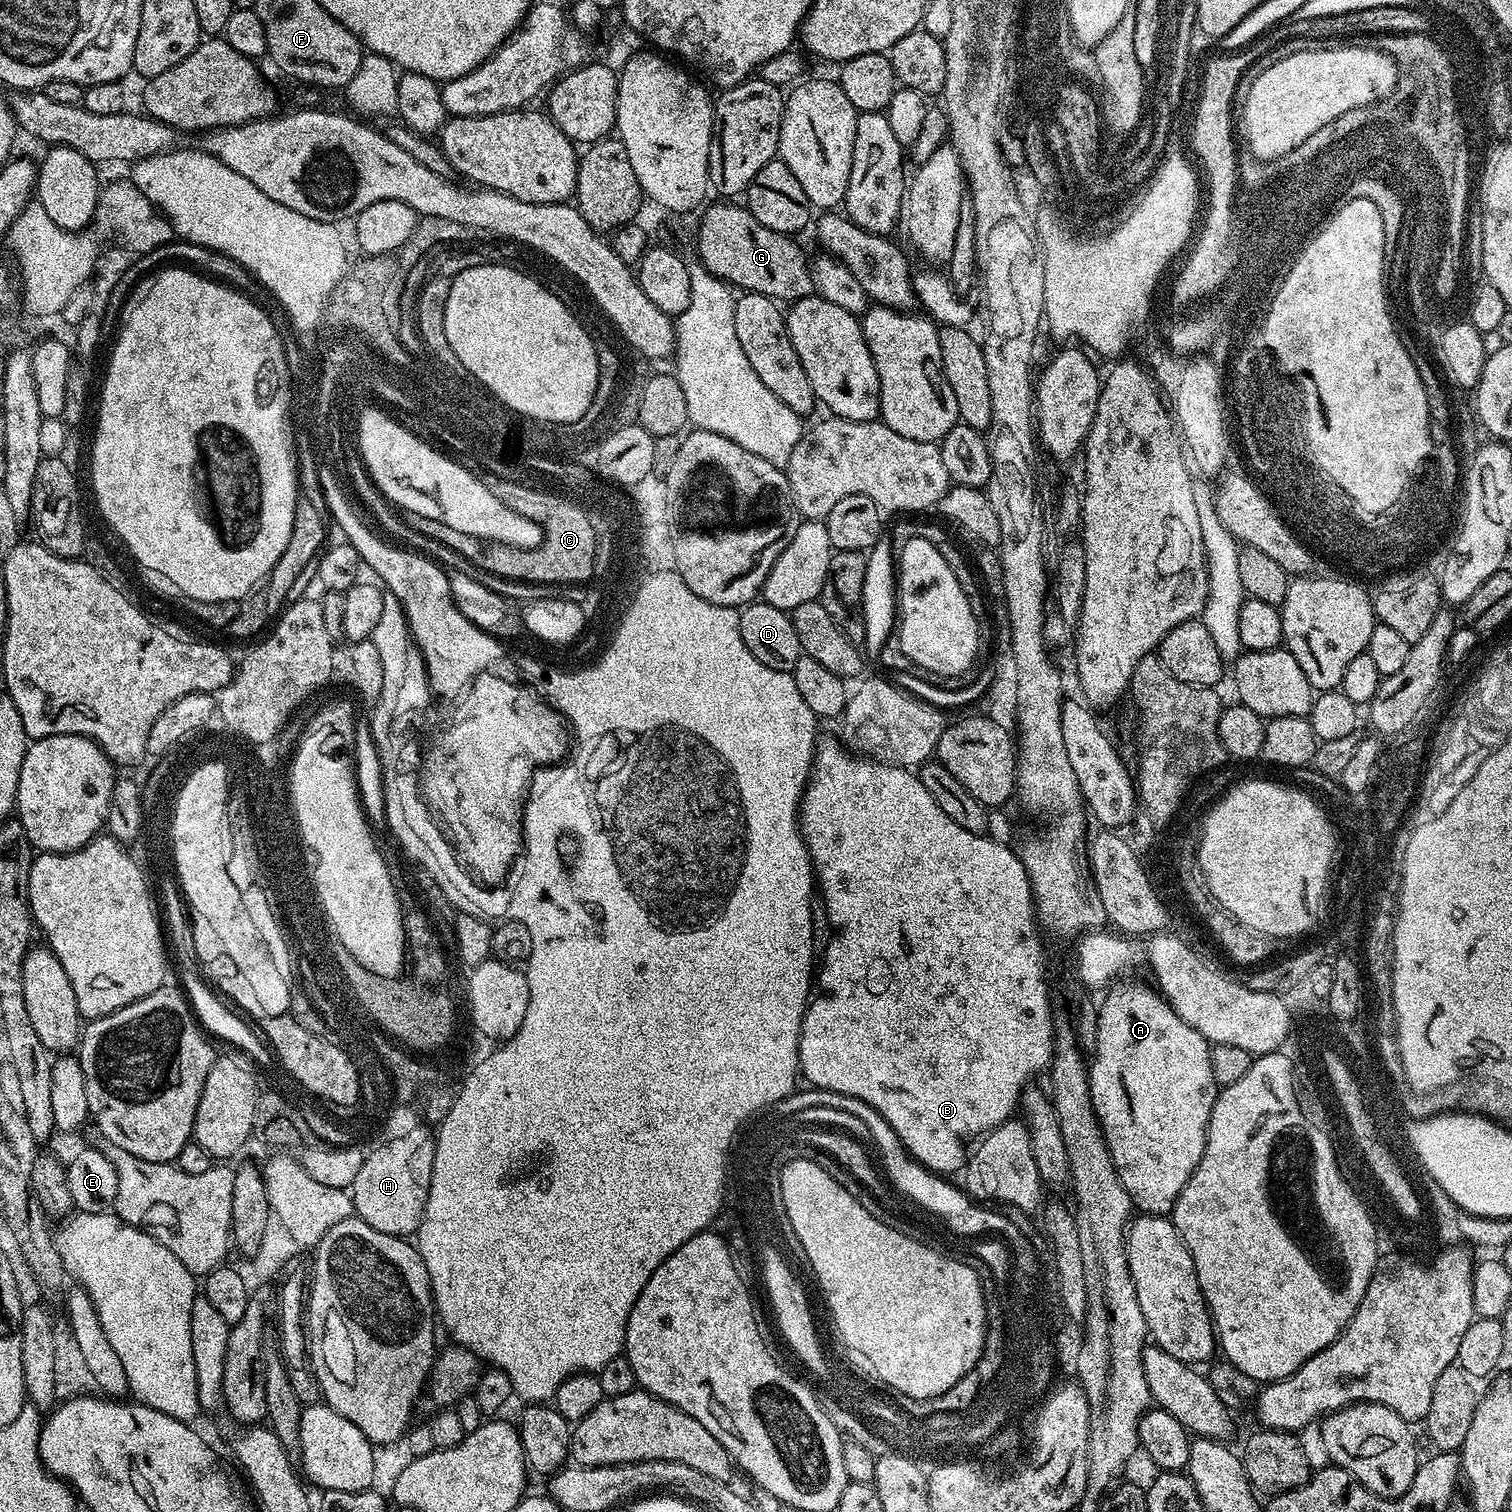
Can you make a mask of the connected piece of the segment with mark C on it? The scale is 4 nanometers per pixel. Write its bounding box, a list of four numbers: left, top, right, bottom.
[483,475,595,586]

